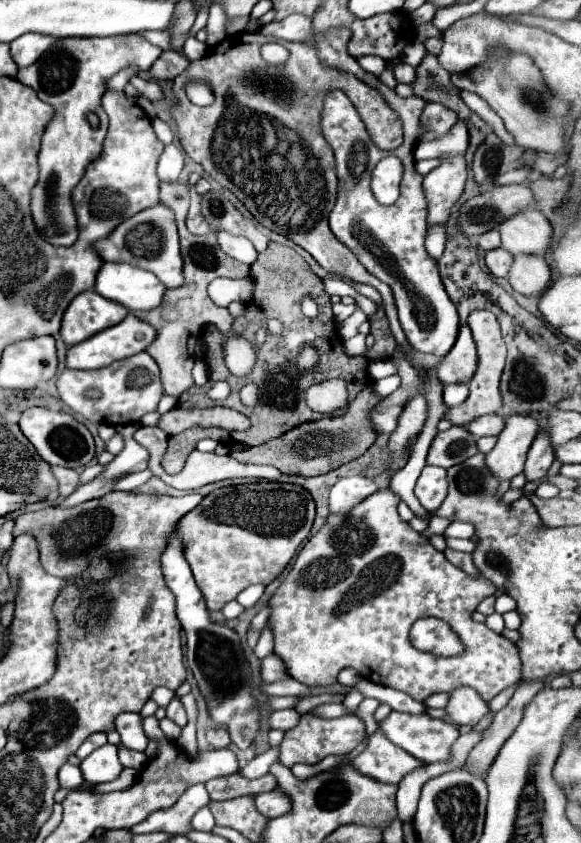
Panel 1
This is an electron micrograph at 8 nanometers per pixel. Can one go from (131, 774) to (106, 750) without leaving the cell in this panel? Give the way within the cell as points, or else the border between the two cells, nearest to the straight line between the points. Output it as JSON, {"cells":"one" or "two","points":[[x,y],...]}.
{"cells":"two","points":[[95,787],[101,783],[105,784],[114,781],[119,777],[124,768]]}

